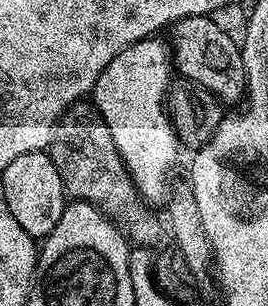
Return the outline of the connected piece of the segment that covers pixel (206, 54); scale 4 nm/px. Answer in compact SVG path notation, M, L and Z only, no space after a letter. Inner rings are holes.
M185 16L172 26L175 40L172 40L172 64L182 75L183 81L197 85L206 91L210 91L223 105L229 106L243 99L246 90L246 71L244 70L244 58L239 41L233 40L220 25L210 16Z

